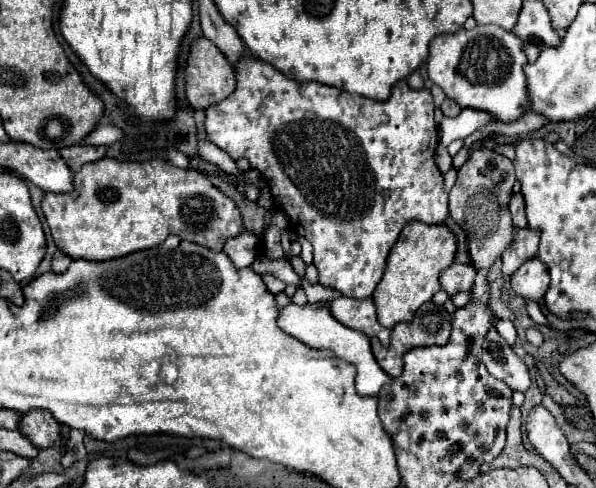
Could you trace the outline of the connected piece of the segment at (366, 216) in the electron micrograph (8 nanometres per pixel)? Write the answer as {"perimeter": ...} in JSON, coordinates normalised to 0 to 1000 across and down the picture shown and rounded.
{"perimeter":[[[413,113],[403,125],[403,133],[393,137],[393,145],[396,145],[396,162],[399,162],[396,186],[383,203],[346,223],[346,252],[342,256],[346,256],[349,285],[359,297],[366,297],[372,309],[379,309],[389,326],[413,322],[426,346],[433,346],[446,367],[460,371],[456,404],[463,408],[466,424],[473,424],[473,432],[483,441],[487,473],[513,486],[527,506],[527,543],[534,551],[537,584],[554,588],[577,609],[594,609],[594,613],[621,609],[624,596],[631,592],[631,584],[638,580],[641,564],[644,564],[651,514],[664,498],[664,486],[671,482],[678,461],[688,457],[688,449],[711,453],[718,461],[738,461],[752,445],[752,416],[748,416],[752,395],[745,391],[745,359],[738,355],[738,346],[728,334],[728,309],[732,309],[732,297],[735,297],[735,268],[732,268],[732,252],[728,252],[728,211],[725,211],[721,186],[718,182],[698,186],[698,182],[688,182],[681,166],[668,166],[658,178],[658,195],[654,195],[651,207],[628,207],[628,203],[614,203],[614,199],[604,199],[604,195],[587,195],[587,191],[570,186],[564,178],[537,174],[530,166],[500,170],[493,162],[477,158],[456,133],[450,133],[436,121],[426,121],[423,113]]]}

